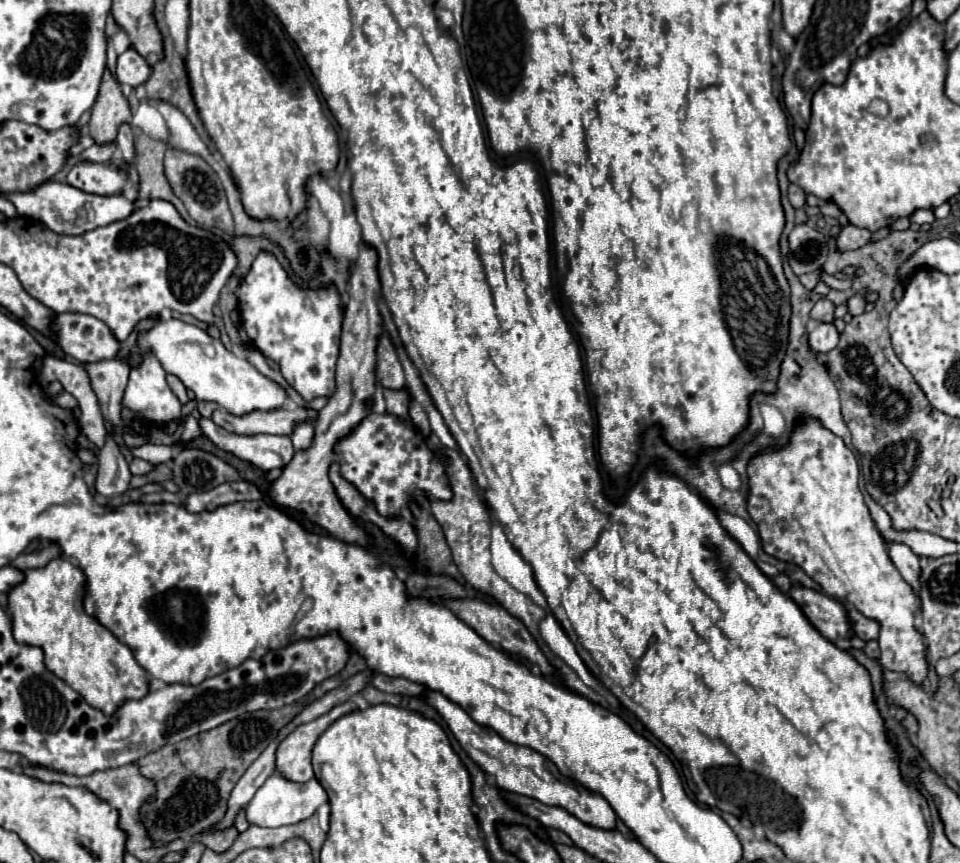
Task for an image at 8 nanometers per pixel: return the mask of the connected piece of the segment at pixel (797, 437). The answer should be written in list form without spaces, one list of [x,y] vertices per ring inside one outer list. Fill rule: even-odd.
[[[800,420],[788,446],[782,450],[766,450],[764,454],[756,456],[748,466],[748,476],[748,512],[758,526],[764,552],[778,560],[800,566],[816,584],[820,584],[820,588],[828,596],[834,596],[838,600],[848,598],[848,602],[858,612],[878,620],[882,624],[878,638],[882,650],[882,666],[886,670],[906,672],[912,682],[922,684],[928,676],[928,650],[924,644],[924,636],[914,628],[920,610],[920,596],[910,588],[908,582],[904,582],[888,556],[888,546],[884,544],[884,538],[872,522],[858,488],[858,462],[852,450],[846,448],[842,438],[830,434],[820,422]]]

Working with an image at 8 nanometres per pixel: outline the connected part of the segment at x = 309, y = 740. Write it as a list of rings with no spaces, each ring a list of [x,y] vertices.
[[[348,700],[344,704],[334,706],[334,710],[322,714],[322,718],[316,718],[314,722],[298,726],[298,730],[294,730],[294,734],[290,734],[290,738],[286,738],[286,742],[282,742],[282,746],[278,746],[276,770],[292,782],[308,782],[310,778],[314,778],[312,748],[314,748],[316,740],[334,720],[338,720],[340,716],[344,716],[356,708],[358,706]]]

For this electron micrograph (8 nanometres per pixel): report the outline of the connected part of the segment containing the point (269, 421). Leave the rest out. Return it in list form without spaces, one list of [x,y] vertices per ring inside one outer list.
[[[222,408],[212,412],[212,420],[218,422],[218,426],[236,432],[236,434],[290,434],[292,426],[296,422],[304,422],[304,420],[314,420],[316,412],[314,410],[304,410],[304,408],[296,408],[296,410],[270,410],[270,412],[262,412],[262,410],[254,410],[250,414],[244,416],[234,416]]]

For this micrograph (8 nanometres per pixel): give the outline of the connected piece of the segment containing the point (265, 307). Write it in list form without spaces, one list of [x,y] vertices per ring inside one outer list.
[[[262,252],[244,282],[236,290],[242,322],[252,344],[280,366],[284,380],[306,400],[330,396],[334,392],[334,370],[340,350],[342,302],[338,290],[300,290],[286,276],[278,260]]]

